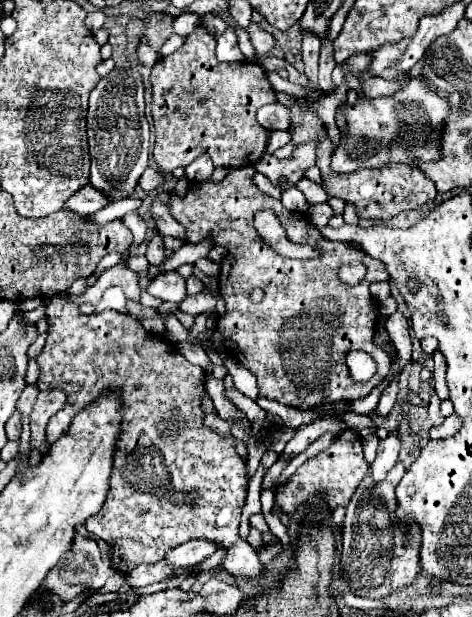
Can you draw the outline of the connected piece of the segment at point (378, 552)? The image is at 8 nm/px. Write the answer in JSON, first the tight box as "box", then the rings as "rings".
{"box":[341,462,419,598],"rings":[[[397,462],[393,470],[389,470],[387,478],[373,488],[369,484],[369,474],[357,488],[353,500],[347,506],[345,524],[343,524],[343,544],[341,544],[341,576],[345,578],[349,590],[355,596],[363,598],[383,598],[389,596],[405,586],[415,582],[419,574],[419,560],[417,560],[417,544],[409,544],[405,548],[405,540],[401,540],[401,528],[395,524],[395,486],[399,484],[401,476],[405,474],[405,466]]]}

